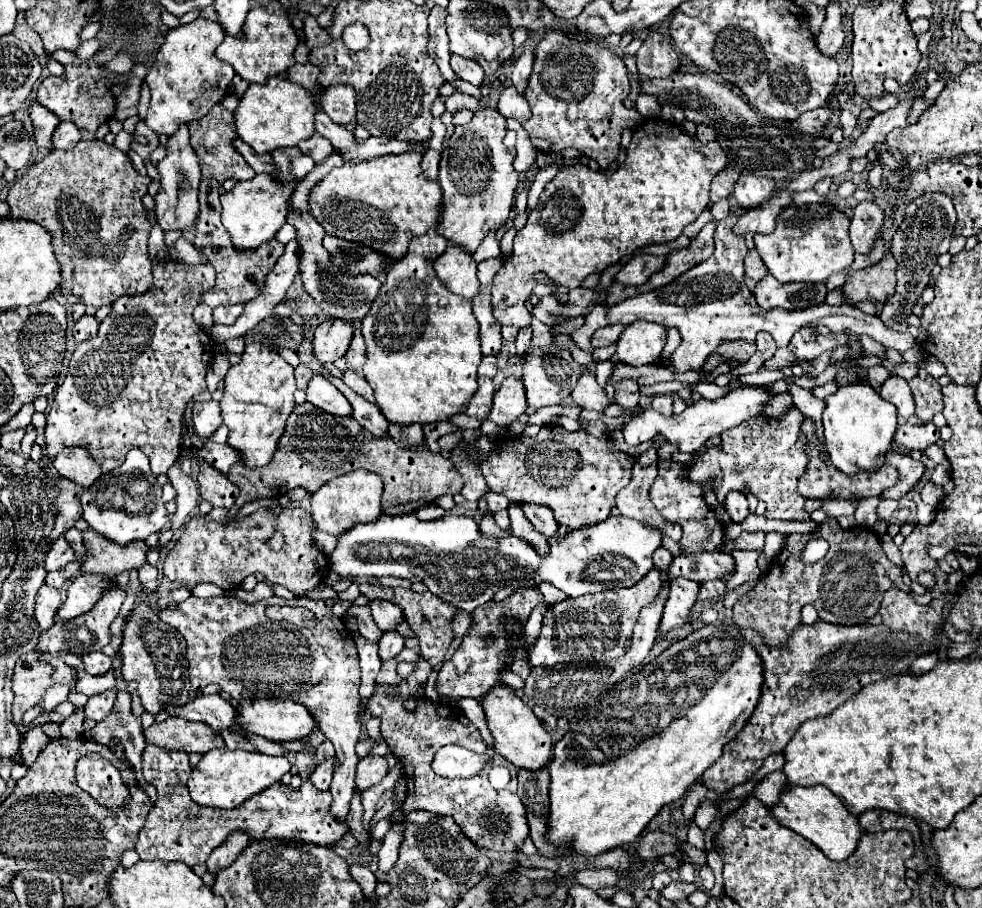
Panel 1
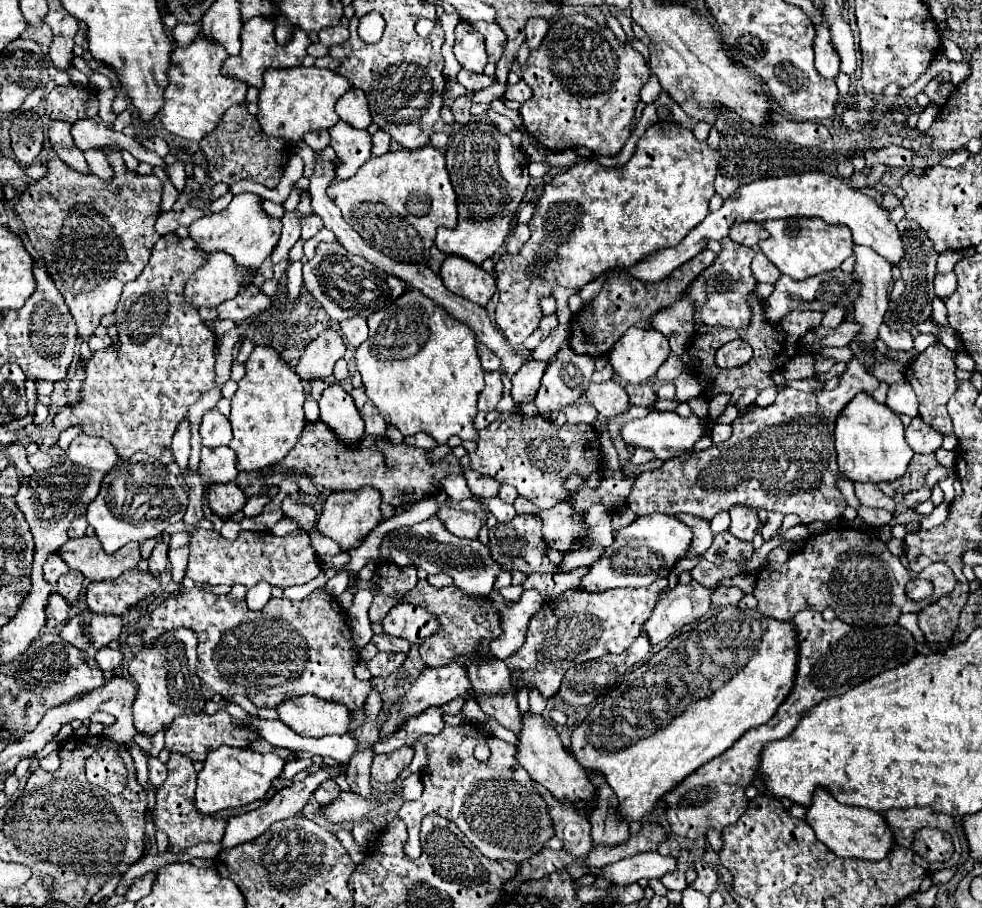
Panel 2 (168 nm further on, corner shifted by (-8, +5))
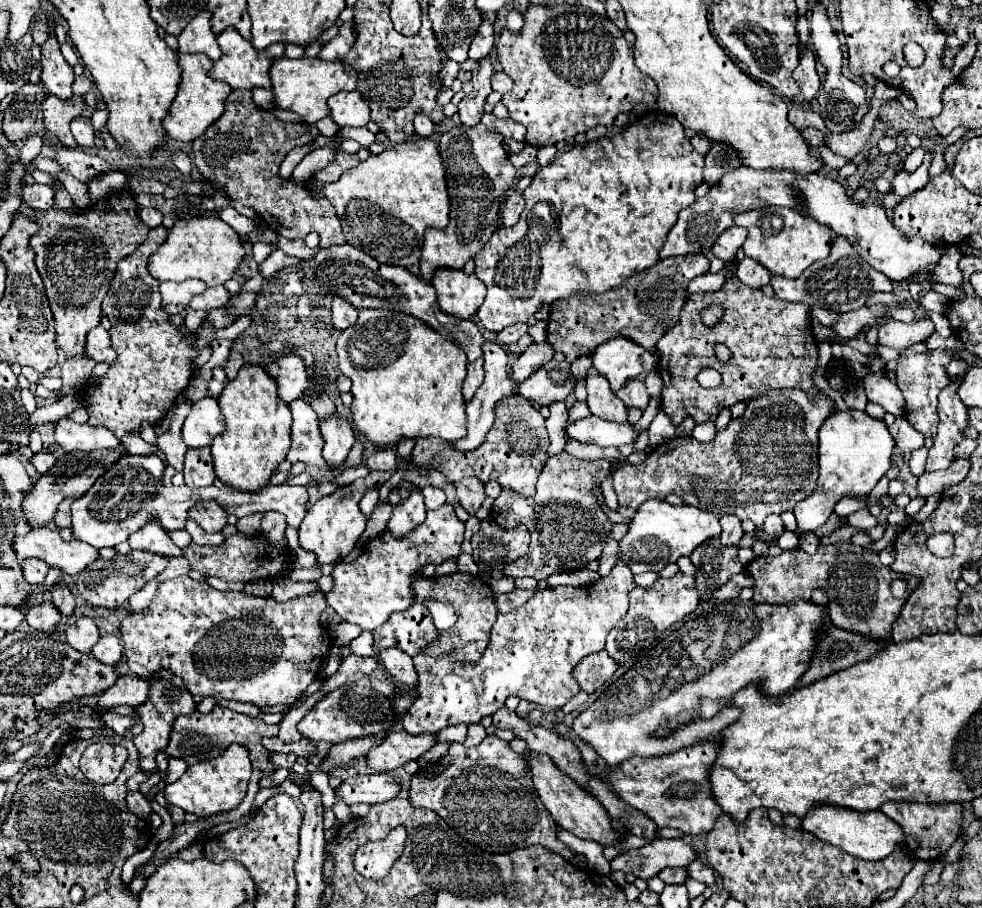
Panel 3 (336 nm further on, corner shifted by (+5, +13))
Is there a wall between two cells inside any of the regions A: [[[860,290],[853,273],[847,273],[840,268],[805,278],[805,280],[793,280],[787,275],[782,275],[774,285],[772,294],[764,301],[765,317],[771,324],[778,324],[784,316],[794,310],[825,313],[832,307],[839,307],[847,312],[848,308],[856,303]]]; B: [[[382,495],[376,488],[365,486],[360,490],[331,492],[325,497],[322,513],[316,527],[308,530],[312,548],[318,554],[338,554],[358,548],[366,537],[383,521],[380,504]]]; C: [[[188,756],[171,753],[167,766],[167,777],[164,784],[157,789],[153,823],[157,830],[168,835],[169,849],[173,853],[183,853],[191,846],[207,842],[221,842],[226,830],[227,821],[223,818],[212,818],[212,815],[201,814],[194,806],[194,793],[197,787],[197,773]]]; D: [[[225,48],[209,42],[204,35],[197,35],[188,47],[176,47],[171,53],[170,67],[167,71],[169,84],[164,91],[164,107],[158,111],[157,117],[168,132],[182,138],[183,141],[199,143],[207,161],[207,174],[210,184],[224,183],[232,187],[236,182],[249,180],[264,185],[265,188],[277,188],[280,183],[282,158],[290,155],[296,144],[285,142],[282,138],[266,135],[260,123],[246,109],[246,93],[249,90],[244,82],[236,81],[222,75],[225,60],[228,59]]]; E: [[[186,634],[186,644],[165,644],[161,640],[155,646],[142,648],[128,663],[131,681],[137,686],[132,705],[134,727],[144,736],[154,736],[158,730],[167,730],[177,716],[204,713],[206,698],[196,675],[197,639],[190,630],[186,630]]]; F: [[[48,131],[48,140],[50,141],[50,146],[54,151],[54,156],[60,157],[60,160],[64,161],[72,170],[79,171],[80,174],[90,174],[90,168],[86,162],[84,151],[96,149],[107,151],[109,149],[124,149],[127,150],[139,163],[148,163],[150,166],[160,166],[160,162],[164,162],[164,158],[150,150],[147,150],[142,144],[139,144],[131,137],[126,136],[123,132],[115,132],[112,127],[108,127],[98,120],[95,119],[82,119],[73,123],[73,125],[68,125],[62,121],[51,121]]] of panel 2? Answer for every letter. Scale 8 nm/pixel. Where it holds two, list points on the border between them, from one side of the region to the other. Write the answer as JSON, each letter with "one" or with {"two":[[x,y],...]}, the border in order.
{"A":"one","B":{"two":[[315,527],[320,533],[329,537],[341,551]]},"C":"one","D":{"two":[[244,103],[232,105],[223,114],[215,128],[198,142]]},"E":"one","F":{"two":[[71,125],[72,140],[83,151]]}}

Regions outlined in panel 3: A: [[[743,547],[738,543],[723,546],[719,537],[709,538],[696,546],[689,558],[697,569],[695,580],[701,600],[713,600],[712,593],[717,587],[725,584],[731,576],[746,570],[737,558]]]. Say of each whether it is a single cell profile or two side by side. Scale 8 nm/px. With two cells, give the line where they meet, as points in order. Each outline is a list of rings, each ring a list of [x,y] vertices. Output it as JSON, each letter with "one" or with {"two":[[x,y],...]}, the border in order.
{"A":"one"}

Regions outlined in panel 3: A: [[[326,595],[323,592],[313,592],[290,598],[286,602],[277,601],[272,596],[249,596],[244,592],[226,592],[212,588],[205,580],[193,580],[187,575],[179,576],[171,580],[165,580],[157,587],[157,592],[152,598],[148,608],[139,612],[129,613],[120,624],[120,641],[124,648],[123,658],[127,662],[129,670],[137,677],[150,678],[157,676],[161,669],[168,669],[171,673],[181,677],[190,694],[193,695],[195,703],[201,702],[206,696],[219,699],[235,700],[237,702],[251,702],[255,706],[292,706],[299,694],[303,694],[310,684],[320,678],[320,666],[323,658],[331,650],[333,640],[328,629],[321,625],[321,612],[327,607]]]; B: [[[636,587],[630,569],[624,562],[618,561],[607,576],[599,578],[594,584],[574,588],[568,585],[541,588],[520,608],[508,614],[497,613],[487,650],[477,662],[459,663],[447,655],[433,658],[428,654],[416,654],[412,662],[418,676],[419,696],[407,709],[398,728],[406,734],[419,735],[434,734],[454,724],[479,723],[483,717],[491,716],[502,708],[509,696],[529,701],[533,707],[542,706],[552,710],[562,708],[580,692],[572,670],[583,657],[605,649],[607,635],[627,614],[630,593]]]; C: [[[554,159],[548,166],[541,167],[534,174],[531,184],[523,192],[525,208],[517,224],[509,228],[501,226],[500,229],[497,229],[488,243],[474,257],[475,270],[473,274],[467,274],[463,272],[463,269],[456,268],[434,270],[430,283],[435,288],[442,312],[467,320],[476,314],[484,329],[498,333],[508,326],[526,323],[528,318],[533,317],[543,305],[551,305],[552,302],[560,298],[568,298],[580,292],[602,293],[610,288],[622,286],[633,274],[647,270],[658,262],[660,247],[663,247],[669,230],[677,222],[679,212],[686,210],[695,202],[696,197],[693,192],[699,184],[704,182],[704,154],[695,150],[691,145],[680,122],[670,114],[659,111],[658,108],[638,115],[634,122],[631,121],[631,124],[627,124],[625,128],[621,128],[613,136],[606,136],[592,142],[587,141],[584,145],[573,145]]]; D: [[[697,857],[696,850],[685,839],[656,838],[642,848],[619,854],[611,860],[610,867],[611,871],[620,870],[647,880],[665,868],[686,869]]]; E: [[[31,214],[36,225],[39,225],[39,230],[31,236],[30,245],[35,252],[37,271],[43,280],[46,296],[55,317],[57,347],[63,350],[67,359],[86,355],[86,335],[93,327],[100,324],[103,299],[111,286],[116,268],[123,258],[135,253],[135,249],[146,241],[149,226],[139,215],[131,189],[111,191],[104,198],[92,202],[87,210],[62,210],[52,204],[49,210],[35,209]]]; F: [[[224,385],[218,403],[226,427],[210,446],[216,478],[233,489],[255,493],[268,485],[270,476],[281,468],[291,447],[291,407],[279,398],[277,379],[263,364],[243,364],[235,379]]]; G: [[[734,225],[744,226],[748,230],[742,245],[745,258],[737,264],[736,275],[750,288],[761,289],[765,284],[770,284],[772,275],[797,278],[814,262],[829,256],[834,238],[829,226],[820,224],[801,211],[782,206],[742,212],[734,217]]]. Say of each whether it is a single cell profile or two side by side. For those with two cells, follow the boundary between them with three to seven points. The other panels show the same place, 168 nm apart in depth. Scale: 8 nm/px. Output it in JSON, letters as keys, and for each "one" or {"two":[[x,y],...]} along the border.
{"A":"one","B":"one","C":{"two":[[473,273],[485,286],[484,298],[476,313]]},"D":"one","E":"one","F":"one","G":{"two":[[745,255],[749,255],[758,261],[771,275]]}}

